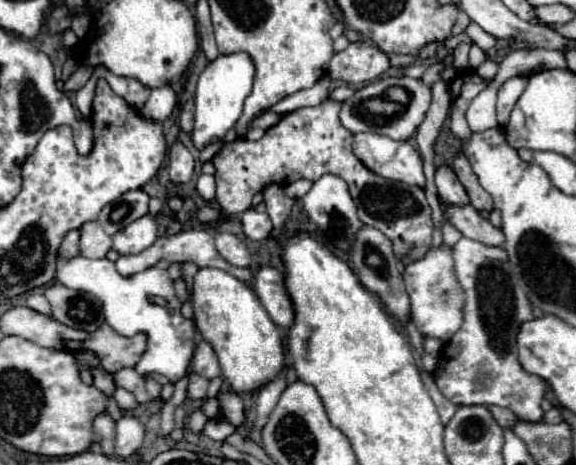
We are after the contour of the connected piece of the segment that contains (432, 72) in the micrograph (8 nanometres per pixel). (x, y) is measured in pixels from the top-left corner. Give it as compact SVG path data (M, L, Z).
M436 61L436 63L432 63L432 65L424 71L424 75L420 77L420 79L422 79L422 83L424 83L426 87L432 87L432 85L440 79L442 69L444 69L444 61Z

